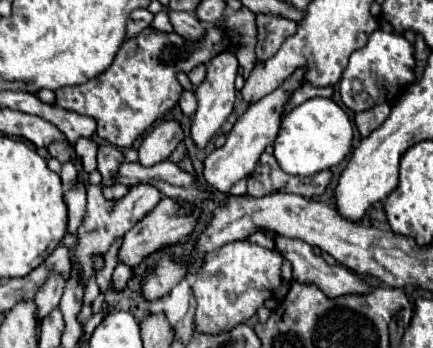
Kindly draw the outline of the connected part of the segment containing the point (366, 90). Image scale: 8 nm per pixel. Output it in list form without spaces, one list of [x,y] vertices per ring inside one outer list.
[[[377,29],[369,35],[367,45],[351,55],[349,65],[343,71],[343,79],[339,83],[343,103],[353,111],[365,111],[377,103],[393,101],[401,87],[415,83],[415,67],[415,47],[401,35]]]

